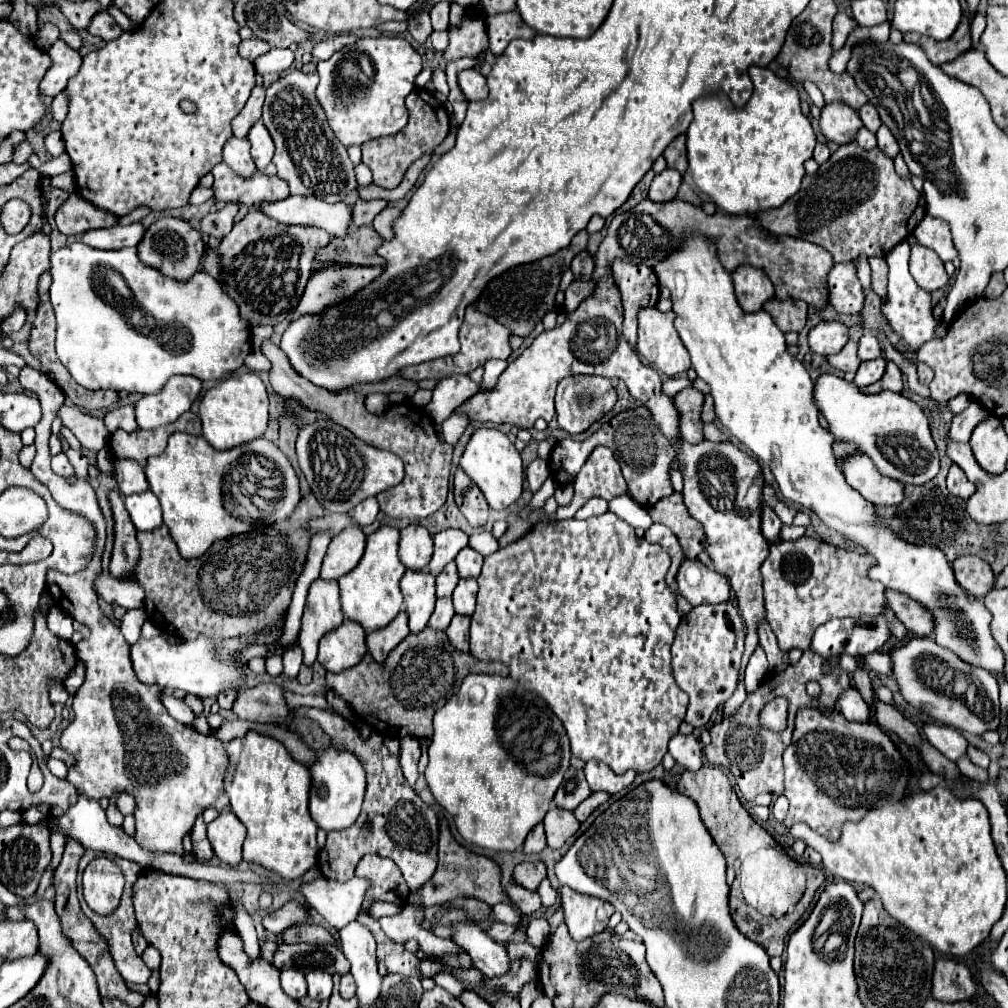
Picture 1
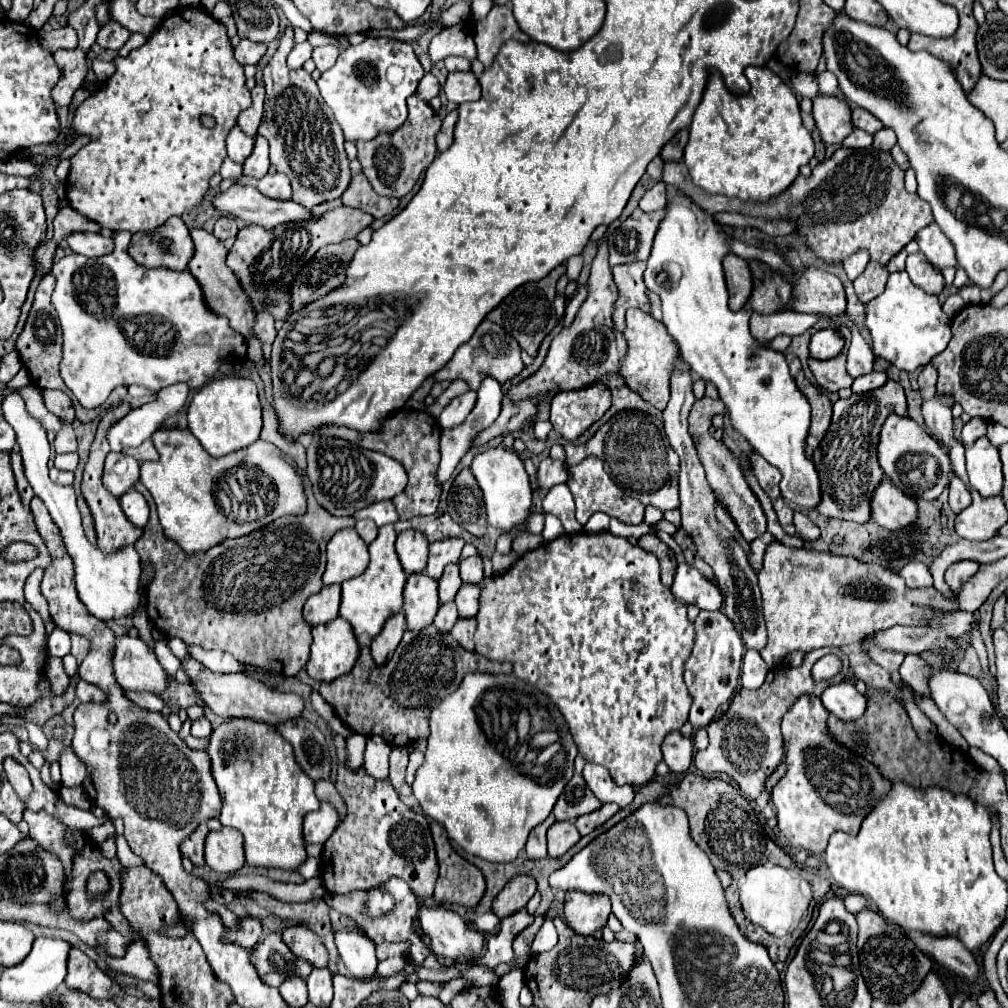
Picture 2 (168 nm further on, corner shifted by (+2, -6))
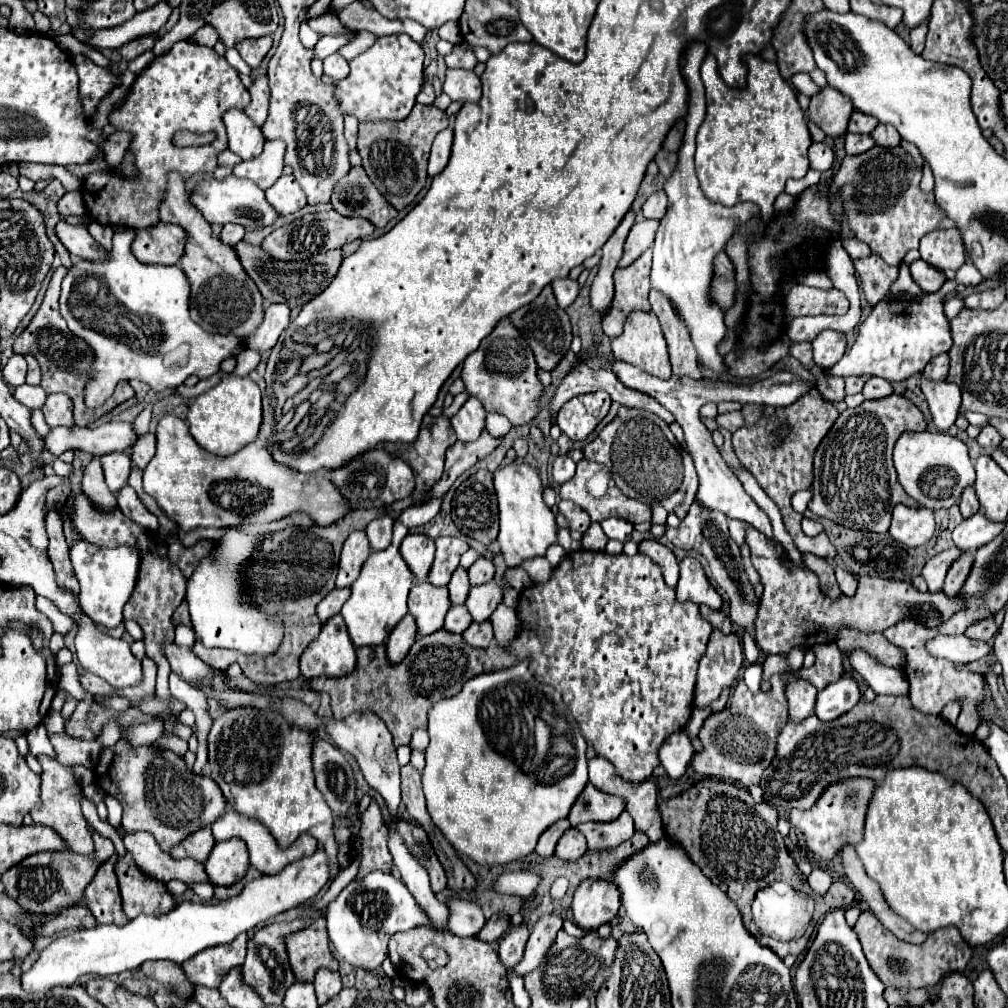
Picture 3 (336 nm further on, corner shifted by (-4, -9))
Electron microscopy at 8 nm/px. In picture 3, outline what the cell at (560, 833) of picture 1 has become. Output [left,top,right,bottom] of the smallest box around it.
[555,828,587,862]

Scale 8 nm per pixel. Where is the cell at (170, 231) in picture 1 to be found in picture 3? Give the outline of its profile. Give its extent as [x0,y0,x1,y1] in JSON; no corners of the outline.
[131,222,185,266]

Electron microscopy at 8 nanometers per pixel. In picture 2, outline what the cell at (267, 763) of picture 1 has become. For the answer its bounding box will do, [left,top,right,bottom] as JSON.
[207,719,319,871]

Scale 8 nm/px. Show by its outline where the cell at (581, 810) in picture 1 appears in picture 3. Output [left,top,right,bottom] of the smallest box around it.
[577,812,635,850]

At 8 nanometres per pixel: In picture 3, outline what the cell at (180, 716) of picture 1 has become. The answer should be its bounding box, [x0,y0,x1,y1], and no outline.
[79,672,117,697]

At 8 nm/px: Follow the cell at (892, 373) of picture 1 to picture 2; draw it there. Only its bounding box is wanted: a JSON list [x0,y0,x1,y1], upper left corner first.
[813,379,907,523]

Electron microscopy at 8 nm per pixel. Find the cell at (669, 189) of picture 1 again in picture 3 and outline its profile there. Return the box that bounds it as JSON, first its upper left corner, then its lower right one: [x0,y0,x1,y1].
[643,190,667,220]

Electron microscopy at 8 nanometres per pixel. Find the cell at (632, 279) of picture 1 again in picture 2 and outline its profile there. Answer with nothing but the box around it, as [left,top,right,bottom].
[613,263,651,331]

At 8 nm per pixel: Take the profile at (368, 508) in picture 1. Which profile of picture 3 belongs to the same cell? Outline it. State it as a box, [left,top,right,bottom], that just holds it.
[365,516,393,550]

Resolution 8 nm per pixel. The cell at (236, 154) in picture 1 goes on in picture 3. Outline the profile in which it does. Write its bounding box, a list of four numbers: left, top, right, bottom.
[225,110,265,160]

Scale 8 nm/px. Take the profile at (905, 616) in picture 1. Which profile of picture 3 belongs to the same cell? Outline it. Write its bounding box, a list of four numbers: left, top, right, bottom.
[965,618,997,640]

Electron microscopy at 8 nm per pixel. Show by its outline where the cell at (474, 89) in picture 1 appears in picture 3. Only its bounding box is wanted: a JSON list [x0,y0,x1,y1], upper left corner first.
[443,70,481,102]

